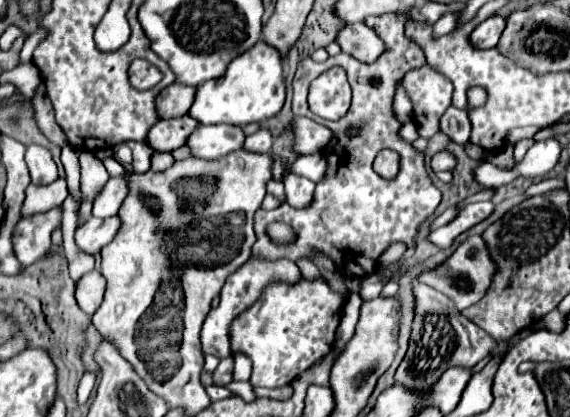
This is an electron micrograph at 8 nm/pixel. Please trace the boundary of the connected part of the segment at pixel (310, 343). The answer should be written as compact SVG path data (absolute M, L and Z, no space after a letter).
M300 276L294 284L274 280L266 284L258 302L234 318L230 326L230 350L252 360L252 386L286 386L332 350L342 308L344 296L334 292L324 278L308 280Z

